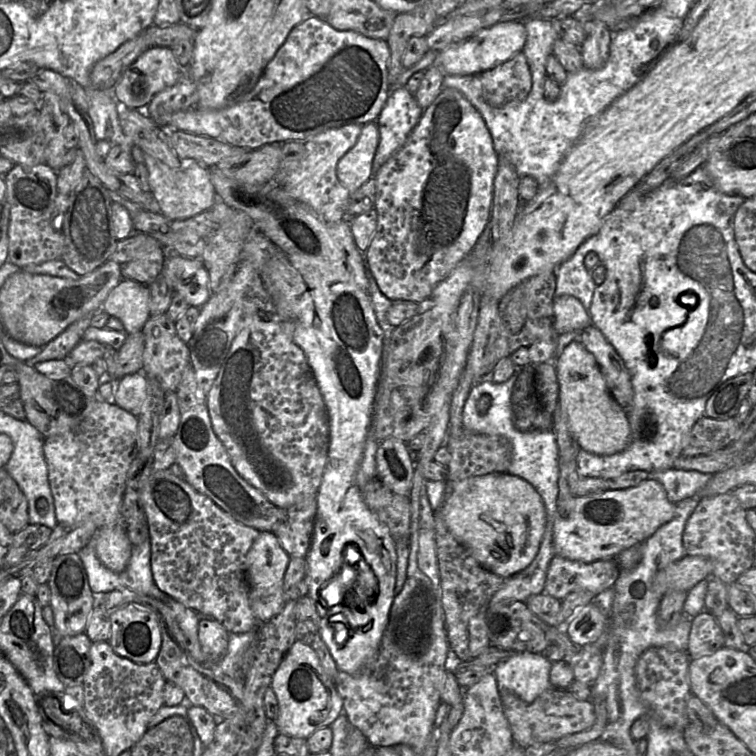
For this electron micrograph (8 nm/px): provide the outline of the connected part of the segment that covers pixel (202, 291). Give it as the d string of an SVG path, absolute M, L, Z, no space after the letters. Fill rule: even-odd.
M169 253L161 275L174 293L180 294L189 306L201 307L210 297L209 275L201 260Z

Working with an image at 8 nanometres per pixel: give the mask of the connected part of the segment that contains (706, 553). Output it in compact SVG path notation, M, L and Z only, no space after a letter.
M731 492L704 497L688 518L684 529L683 545L686 556L703 556L710 559L713 563L711 577L719 579L725 585L736 582L741 574L753 567L754 533L746 520L746 511Z

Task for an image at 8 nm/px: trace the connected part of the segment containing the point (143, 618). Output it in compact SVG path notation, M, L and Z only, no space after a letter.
M126 605L109 614L111 633L107 642L113 651L137 664L155 662L162 643L156 613L142 606Z

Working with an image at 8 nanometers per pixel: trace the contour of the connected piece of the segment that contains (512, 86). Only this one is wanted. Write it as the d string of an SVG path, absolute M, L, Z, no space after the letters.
M522 51L479 76L482 96L494 107L523 101L532 88L531 71Z

